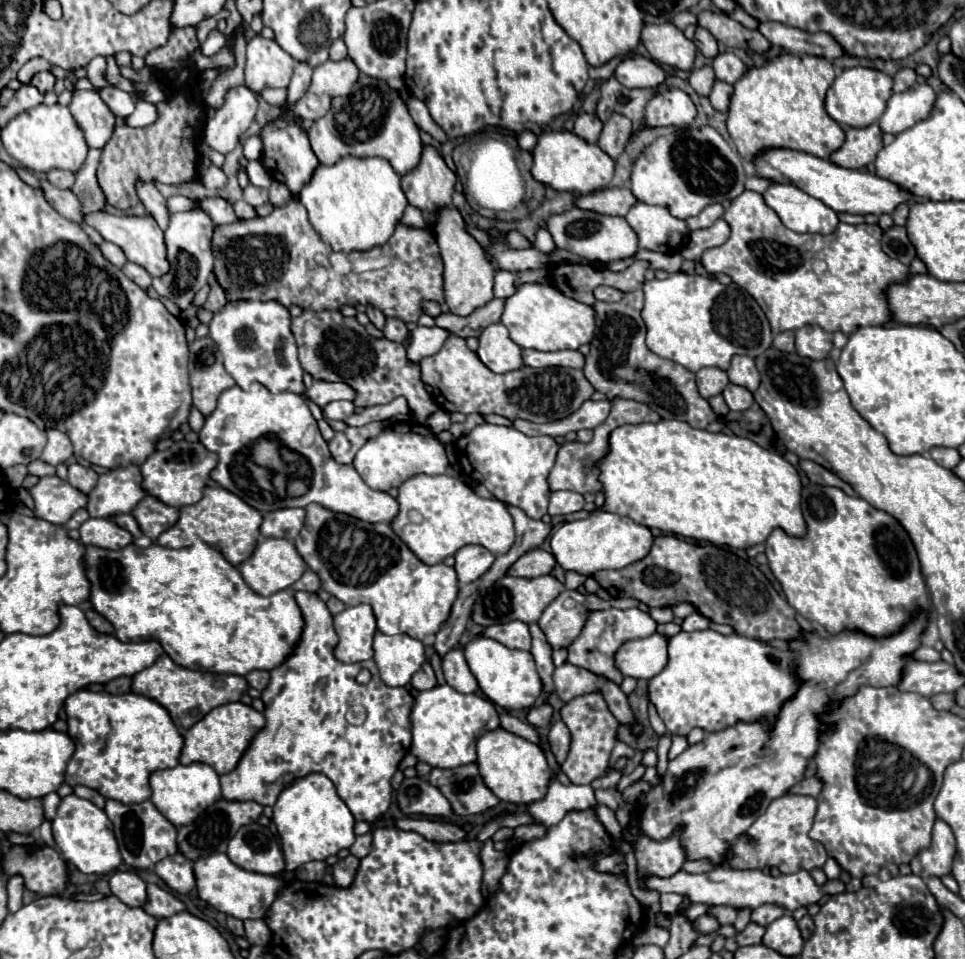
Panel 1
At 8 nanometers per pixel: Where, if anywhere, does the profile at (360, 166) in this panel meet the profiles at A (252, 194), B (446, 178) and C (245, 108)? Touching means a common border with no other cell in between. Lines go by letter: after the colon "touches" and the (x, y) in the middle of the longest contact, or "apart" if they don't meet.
A: apart
B: touches (403, 191)
C: apart

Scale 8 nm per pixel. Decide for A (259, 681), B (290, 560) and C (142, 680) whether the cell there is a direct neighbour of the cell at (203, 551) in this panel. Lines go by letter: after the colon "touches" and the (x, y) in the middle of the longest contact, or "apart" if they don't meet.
A: touches (256, 669)
B: touches (256, 591)
C: touches (201, 670)

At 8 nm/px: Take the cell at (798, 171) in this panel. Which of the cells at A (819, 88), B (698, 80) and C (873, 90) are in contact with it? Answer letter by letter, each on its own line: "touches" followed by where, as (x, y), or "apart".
A: touches (791, 149)
B: apart
C: apart

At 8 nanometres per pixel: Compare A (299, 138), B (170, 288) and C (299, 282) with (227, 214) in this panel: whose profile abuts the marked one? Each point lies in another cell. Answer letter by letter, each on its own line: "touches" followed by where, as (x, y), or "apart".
A: apart
B: touches (207, 213)
C: touches (227, 223)

